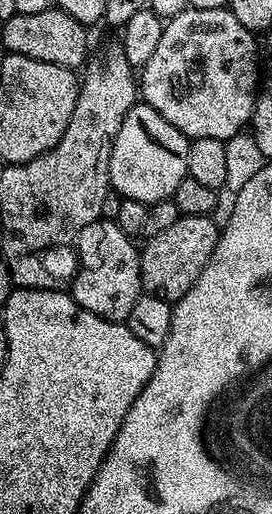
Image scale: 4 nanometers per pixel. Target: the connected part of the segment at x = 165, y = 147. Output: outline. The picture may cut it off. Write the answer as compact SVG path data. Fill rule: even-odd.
M139 102L125 114L121 130L111 143L109 158L110 187L125 200L136 200L148 206L172 199L187 175L189 141L177 126L165 122L153 106Z

